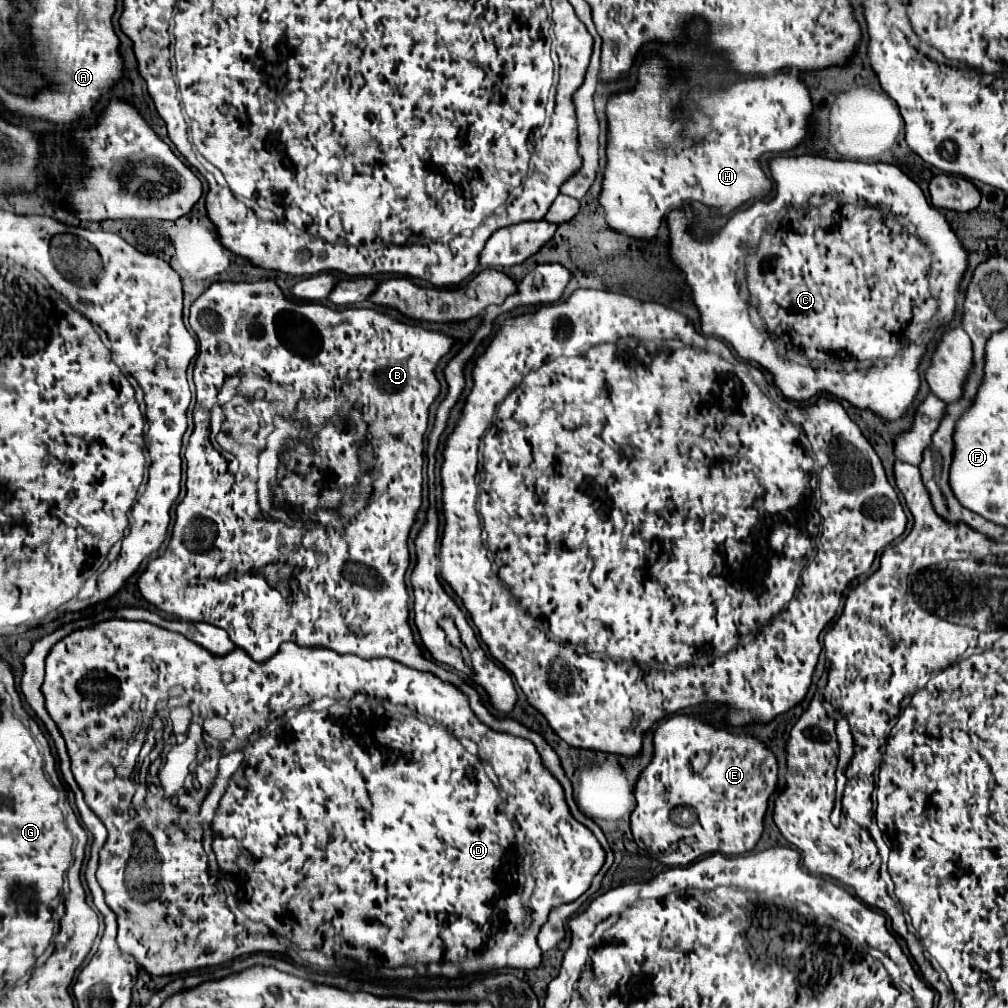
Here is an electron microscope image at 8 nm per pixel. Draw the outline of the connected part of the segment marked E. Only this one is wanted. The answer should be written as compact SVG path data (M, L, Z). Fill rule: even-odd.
M673 715L671 719L663 721L655 729L653 739L655 757L641 773L635 787L637 807L631 815L635 843L647 849L653 859L671 867L691 865L701 855L741 855L751 851L763 833L767 801L777 785L775 755L759 739L729 735L729 729L725 727L711 727L709 723L685 715ZM701 755L705 755L705 761L701 767L695 767L695 759Z

